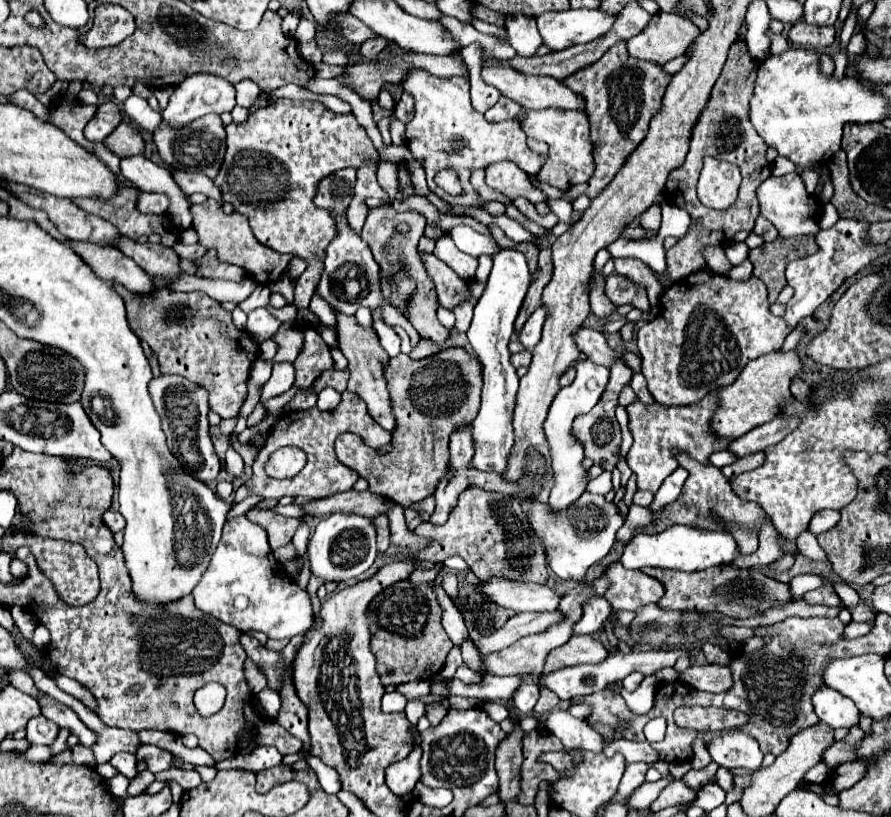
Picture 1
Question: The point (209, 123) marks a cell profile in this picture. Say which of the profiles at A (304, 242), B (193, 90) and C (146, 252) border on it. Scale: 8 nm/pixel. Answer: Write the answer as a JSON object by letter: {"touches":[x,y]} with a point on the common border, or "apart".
{"A":{"touches":[220,166]},"B":{"touches":[191,121]},"C":"apart"}

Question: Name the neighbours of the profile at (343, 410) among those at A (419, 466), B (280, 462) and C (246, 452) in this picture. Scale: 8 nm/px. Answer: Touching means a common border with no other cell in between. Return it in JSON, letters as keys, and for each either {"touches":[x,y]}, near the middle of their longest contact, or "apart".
{"A":{"touches":[341,461]},"B":{"touches":[275,451]},"C":{"touches":[254,457]}}

